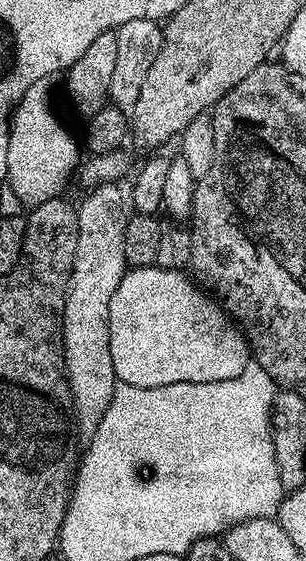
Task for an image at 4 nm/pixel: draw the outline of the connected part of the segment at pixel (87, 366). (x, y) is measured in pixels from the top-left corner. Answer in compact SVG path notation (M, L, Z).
M118 183L96 185L83 199L78 210L78 238L76 239L76 259L70 276L70 287L66 290L66 306L62 320L62 354L66 360L66 378L70 384L70 394L74 400L74 416L78 427L78 436L89 443L96 435L96 427L100 427L100 419L104 419L104 411L108 411L108 403L112 403L116 378L112 367L112 351L110 350L110 332L108 331L108 311L112 303L112 295L116 295L116 287L120 287L120 279L128 271L124 259L124 227L131 214L128 212L128 197Z

